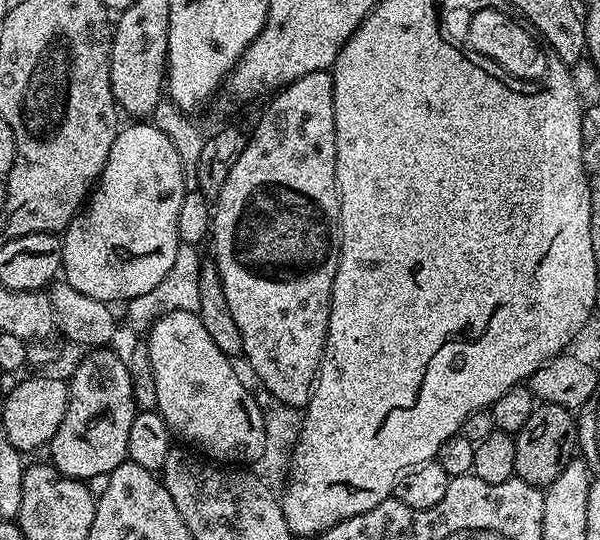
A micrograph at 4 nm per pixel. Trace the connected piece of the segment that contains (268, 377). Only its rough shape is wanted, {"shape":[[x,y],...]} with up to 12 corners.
{"shape":[[334,76],[269,99],[212,206],[245,361],[305,408],[342,253]]}

